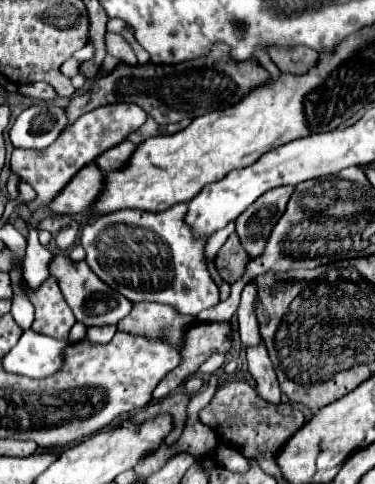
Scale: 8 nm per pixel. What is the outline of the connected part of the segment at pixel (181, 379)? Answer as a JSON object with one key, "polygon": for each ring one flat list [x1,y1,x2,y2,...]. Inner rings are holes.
{"polygon":[[193,323,193,327,185,333,185,343,181,353,181,365,167,373,157,389,153,391,153,399,167,397,179,385,183,385,191,375,197,373,197,367,211,355,211,353,225,353,227,339,231,339,231,325,229,323]]}

